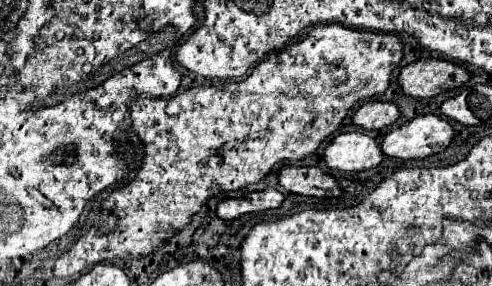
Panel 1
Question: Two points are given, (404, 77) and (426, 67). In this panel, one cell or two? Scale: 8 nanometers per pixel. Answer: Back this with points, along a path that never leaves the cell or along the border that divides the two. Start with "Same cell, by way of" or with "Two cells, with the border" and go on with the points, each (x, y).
Same cell, by way of (421, 76)

